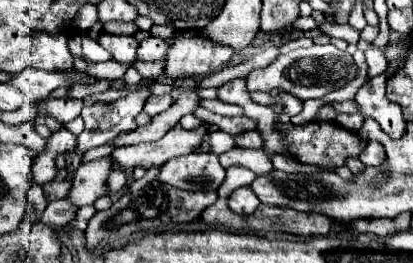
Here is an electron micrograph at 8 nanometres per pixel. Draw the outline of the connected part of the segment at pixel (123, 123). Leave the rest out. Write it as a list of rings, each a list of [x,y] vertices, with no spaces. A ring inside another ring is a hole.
[[[142,78],[142,86],[130,92],[124,98],[118,98],[112,104],[94,104],[82,108],[82,118],[86,118],[84,132],[76,138],[76,148],[72,152],[84,154],[96,146],[106,144],[108,140],[116,138],[120,132],[134,130],[134,118],[142,112],[146,100],[150,98],[150,86],[154,78]]]

